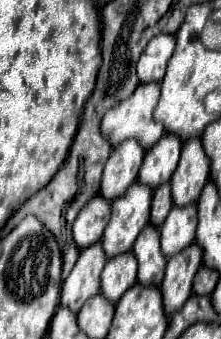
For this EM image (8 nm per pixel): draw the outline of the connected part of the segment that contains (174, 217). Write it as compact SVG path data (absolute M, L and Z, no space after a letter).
M196 205L186 207L174 207L164 225L160 227L160 247L166 257L172 257L174 253L180 253L186 249L186 245L194 243L196 233Z

